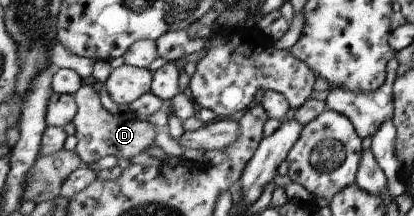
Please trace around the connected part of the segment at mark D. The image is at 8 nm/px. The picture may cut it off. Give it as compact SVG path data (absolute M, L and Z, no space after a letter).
M81 85L75 95L78 103L78 115L74 118L75 135L79 142L76 146L77 154L84 159L85 163L96 163L102 157L114 155L117 159L132 159L140 153L144 153L148 147L156 145L156 135L160 132L157 127L148 121L140 121L134 111L123 114L110 113L96 91L96 87L91 85Z

